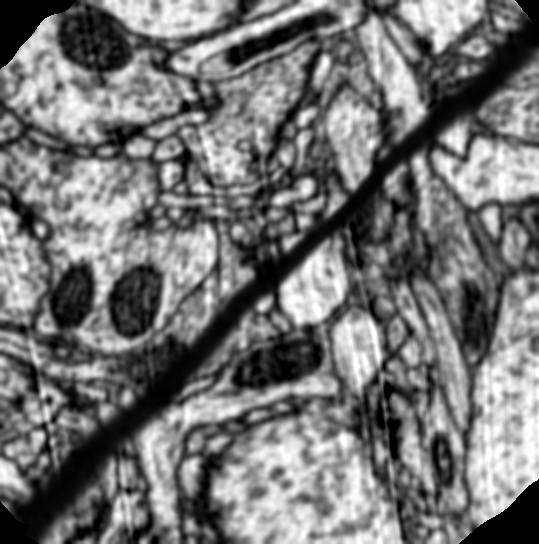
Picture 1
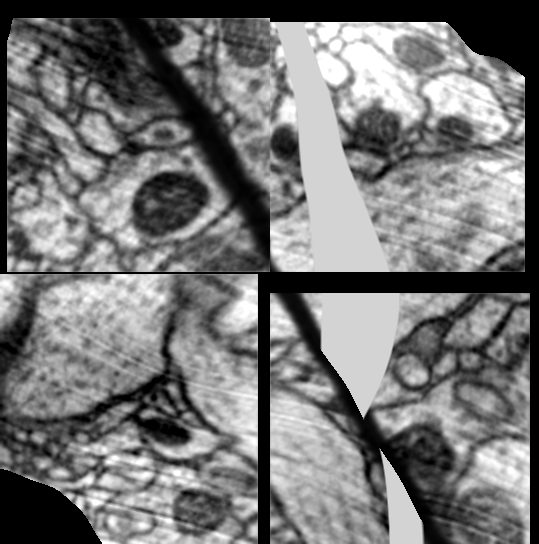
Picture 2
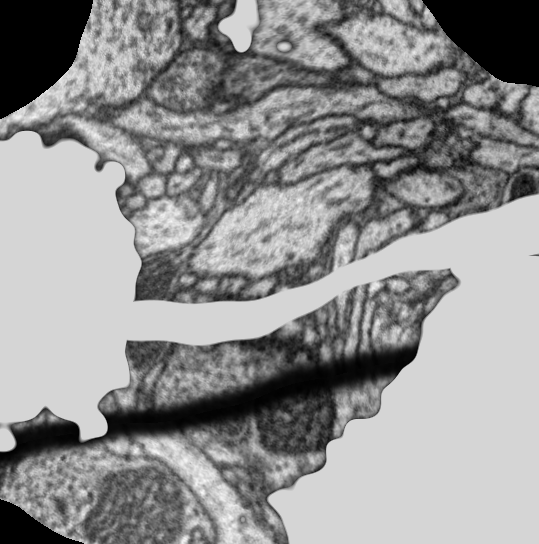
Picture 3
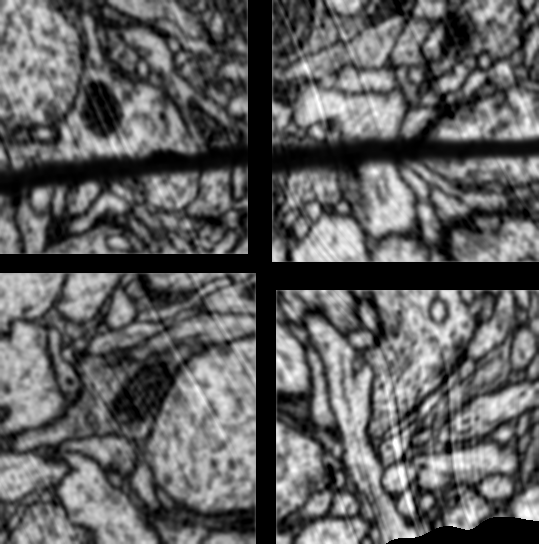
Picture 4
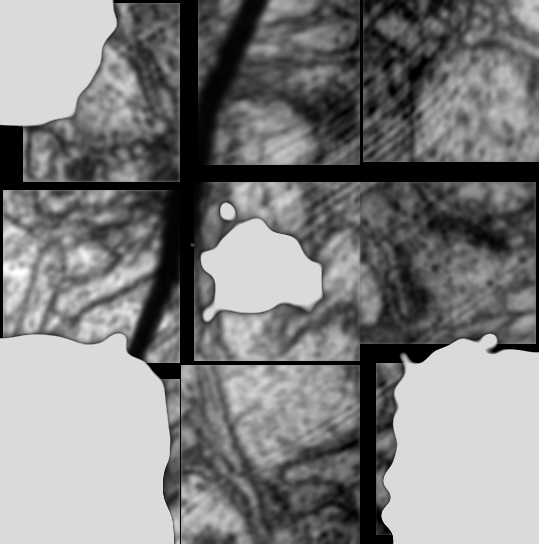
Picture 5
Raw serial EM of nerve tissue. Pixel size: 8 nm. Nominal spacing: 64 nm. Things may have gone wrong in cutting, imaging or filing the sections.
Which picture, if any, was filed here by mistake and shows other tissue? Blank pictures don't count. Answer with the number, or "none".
2

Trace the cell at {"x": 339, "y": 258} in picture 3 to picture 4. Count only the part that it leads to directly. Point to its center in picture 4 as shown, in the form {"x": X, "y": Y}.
{"x": 524, "y": 347}

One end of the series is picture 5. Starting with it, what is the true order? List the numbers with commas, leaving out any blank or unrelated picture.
5, 4, 1, 3

